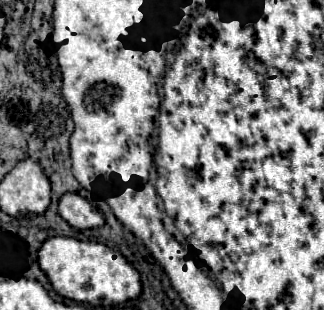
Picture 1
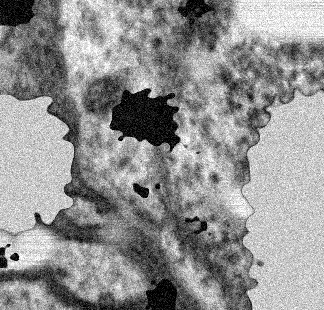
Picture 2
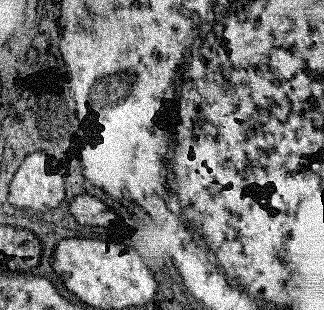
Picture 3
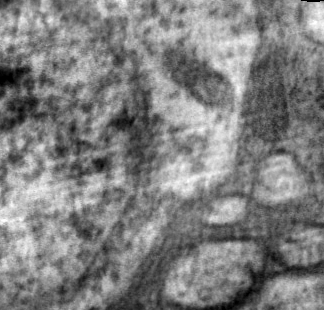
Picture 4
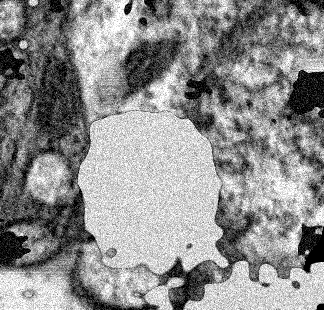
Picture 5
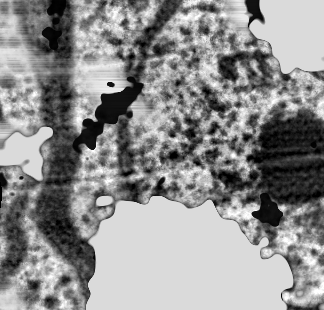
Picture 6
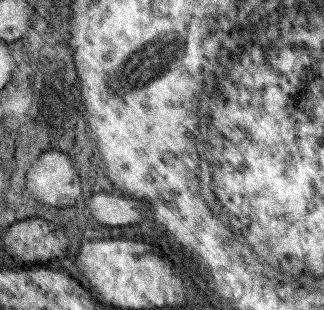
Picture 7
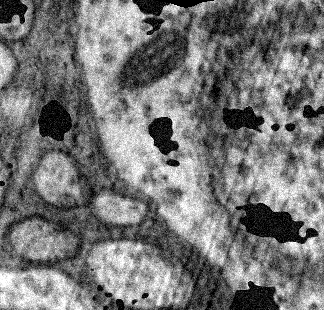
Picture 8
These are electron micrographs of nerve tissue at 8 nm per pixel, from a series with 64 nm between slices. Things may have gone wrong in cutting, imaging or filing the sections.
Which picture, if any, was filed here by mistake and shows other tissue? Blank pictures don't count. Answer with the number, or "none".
6

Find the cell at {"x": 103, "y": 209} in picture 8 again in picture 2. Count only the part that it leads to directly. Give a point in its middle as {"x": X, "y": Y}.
{"x": 83, "y": 211}

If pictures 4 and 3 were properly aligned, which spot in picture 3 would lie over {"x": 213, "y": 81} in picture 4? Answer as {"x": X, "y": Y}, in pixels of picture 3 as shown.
{"x": 110, "y": 81}

